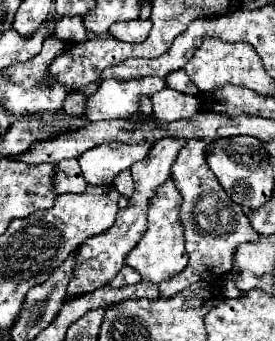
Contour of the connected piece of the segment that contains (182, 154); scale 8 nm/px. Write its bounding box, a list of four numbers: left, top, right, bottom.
[160,140,258,298]

